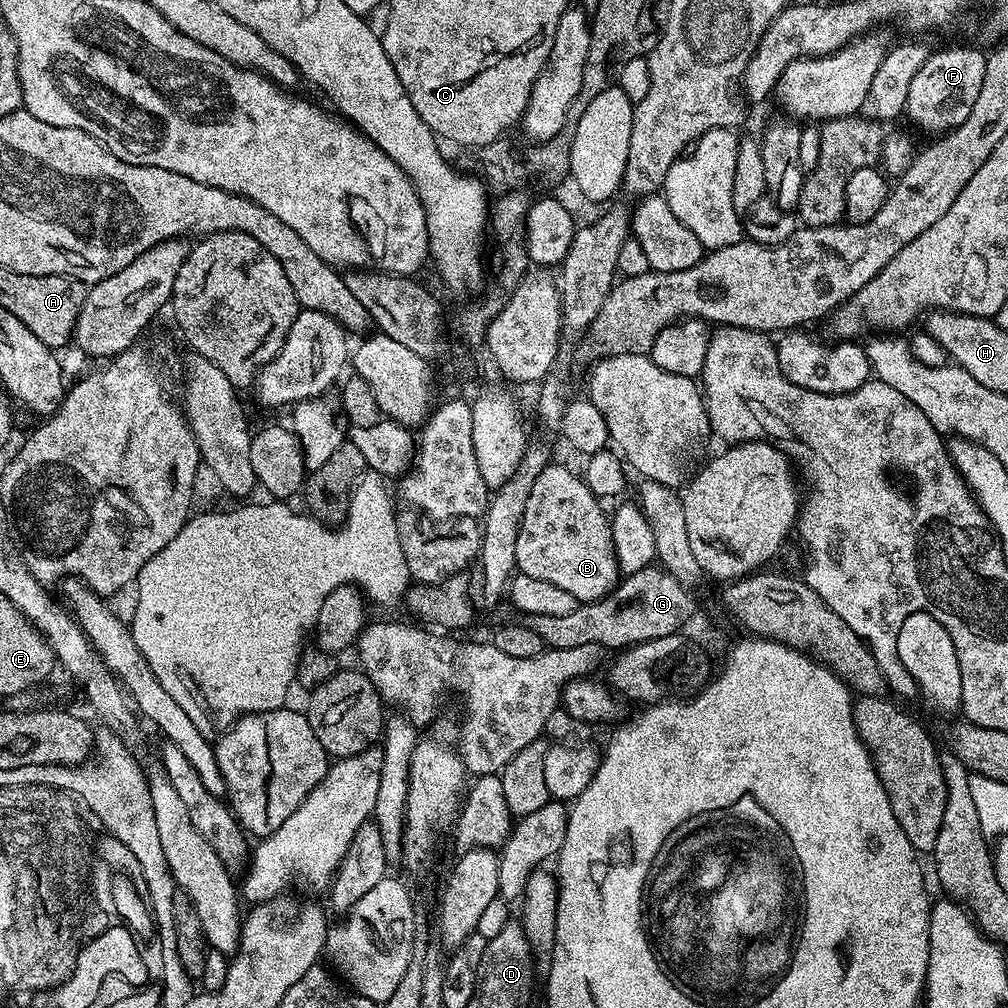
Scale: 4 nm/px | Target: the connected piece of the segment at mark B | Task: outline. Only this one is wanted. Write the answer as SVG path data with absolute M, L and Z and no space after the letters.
M557 462L548 464L534 481L534 488L526 498L524 513L516 542L516 567L530 578L554 582L562 590L574 594L577 602L600 600L616 587L622 573L612 545L612 526L609 517L600 509L601 501L592 493L585 481Z

